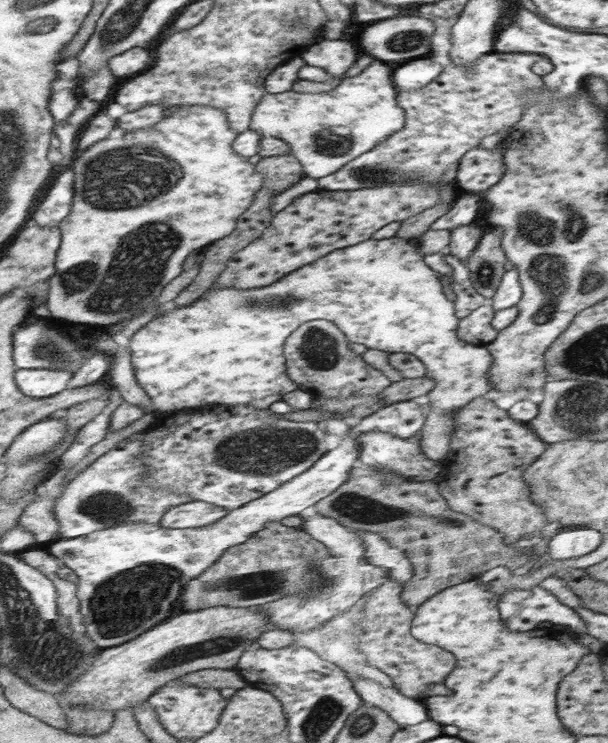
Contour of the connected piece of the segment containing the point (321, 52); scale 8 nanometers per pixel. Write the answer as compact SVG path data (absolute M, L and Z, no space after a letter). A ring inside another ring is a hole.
M323 39L312 45L301 55L305 64L324 69L334 78L345 78L346 71L356 61L356 51L352 42L346 39Z

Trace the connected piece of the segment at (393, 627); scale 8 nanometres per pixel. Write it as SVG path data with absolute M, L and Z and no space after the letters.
M386 580L372 592L364 603L362 611L365 621L358 630L360 639L359 651L366 655L368 665L380 669L394 682L404 696L424 700L429 686L442 684L453 672L455 666L454 656L438 646L418 641L411 633L415 609L408 608L402 600L403 585L394 580Z

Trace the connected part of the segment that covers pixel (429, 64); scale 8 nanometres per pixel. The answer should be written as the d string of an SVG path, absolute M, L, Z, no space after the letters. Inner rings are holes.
M418 58L410 64L400 65L400 70L394 70L394 83L398 91L404 89L420 89L431 84L443 72L441 58Z

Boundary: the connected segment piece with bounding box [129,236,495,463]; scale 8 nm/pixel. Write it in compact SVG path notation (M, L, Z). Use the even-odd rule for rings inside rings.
M396 236L383 240L373 237L359 245L334 250L268 286L212 288L191 306L169 307L166 315L138 329L129 339L138 380L152 397L158 413L211 405L249 405L264 410L282 401L287 393L300 389L300 384L287 374L285 348L288 338L304 322L330 321L338 325L350 342L387 353L415 354L427 364L426 376L434 380L434 387L425 398L433 408L422 426L420 445L428 458L444 463L451 451L456 416L475 398L485 397L490 392L489 372L495 364L495 356L486 345L474 346L459 337L460 318L454 316L458 312L454 310L452 300L446 298L444 286L436 273L424 264L416 242Z

